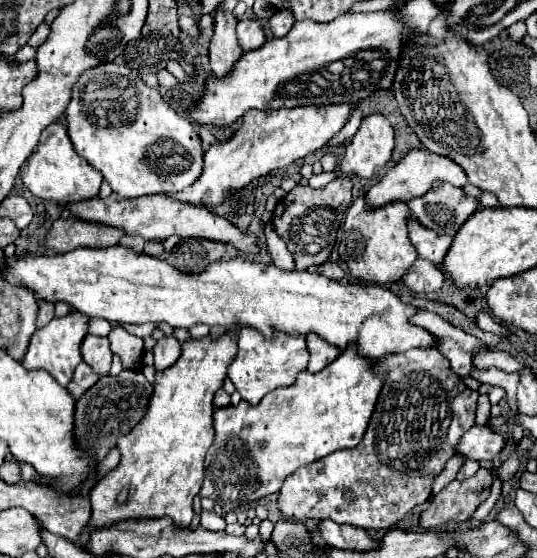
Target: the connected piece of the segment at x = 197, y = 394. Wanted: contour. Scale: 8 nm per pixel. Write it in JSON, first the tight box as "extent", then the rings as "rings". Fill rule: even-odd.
{"extent":[90,326,238,526],"rings":[[[238,326],[226,330],[218,340],[212,336],[204,338],[190,338],[182,344],[180,358],[166,370],[156,372],[154,380],[154,392],[146,410],[146,416],[132,428],[128,434],[118,438],[118,450],[122,452],[120,464],[108,472],[90,492],[92,502],[92,526],[96,524],[114,524],[116,520],[128,520],[128,518],[172,518],[176,524],[184,526],[192,520],[192,500],[202,488],[204,480],[204,456],[214,440],[214,426],[212,426],[212,414],[214,404],[212,398],[216,390],[222,388],[228,366],[236,358],[238,352]],[[122,488],[130,488],[130,498],[126,504],[118,504],[116,496]]]}

